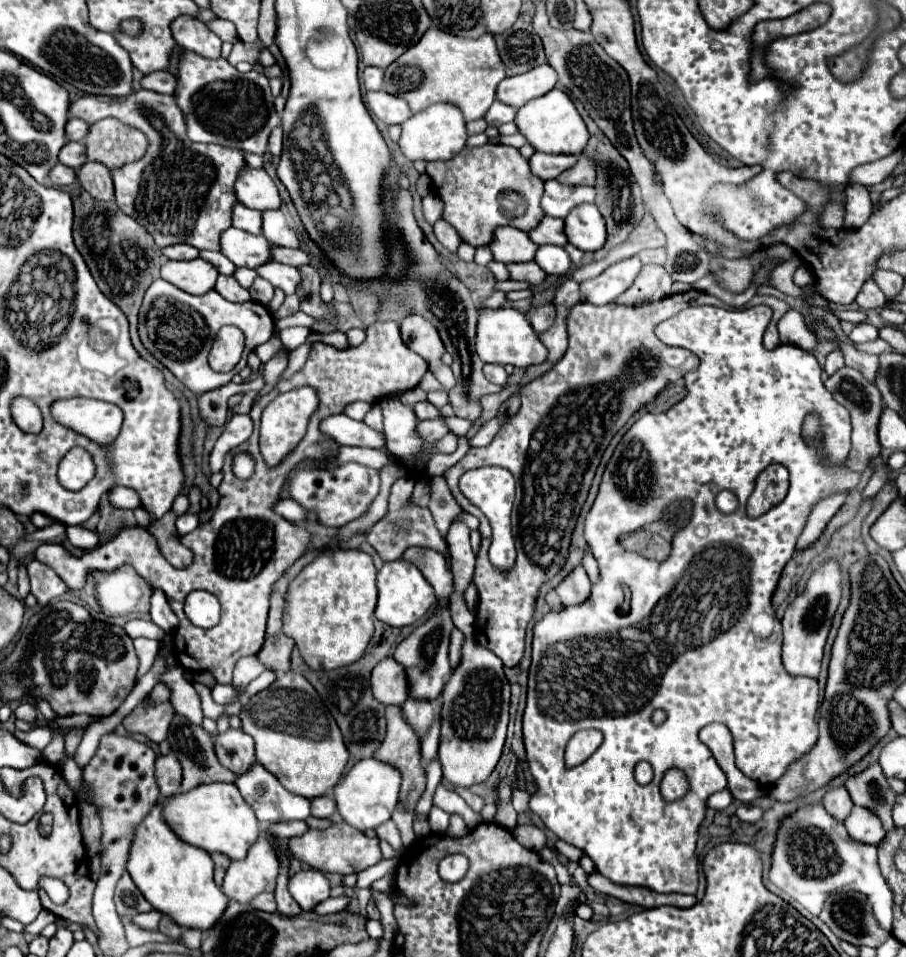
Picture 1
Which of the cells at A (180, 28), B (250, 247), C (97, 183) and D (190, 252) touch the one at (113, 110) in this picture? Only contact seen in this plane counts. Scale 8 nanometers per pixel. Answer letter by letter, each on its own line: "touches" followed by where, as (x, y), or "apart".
A: apart
B: touches (221, 237)
C: touches (113, 184)
D: touches (182, 243)

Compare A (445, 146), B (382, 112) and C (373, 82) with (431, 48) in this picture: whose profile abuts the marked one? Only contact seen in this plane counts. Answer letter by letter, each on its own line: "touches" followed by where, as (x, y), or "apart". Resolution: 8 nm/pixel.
A: touches (445, 102)
B: touches (401, 98)
C: touches (383, 79)

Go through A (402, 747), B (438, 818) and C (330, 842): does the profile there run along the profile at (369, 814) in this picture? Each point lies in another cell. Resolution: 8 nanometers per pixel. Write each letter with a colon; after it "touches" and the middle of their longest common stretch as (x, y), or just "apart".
A: touches (397, 768)
B: apart
C: touches (353, 826)

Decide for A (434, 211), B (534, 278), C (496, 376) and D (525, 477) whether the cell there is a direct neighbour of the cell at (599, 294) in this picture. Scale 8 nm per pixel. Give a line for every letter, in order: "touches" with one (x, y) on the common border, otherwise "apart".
A: apart
B: apart
C: apart
D: touches (597, 305)

